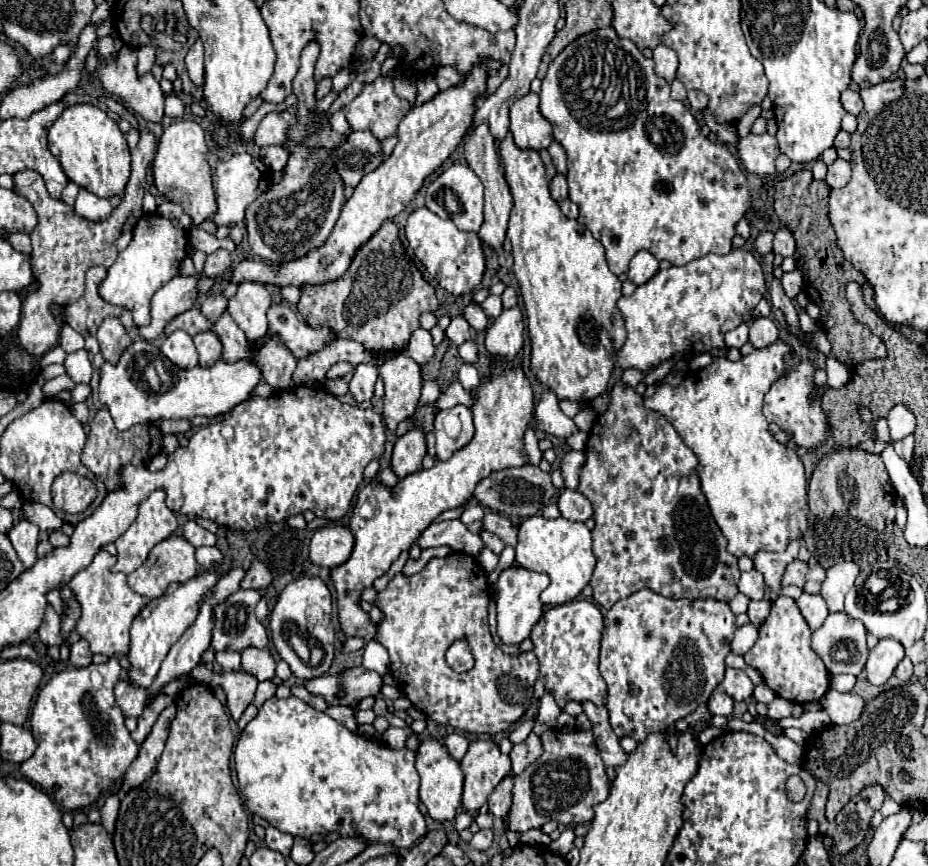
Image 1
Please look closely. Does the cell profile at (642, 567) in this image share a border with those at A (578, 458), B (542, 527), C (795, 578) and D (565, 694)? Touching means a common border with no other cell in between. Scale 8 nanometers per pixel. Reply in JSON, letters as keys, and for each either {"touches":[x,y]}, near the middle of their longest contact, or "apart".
{"A":{"touches":[579,469]},"B":{"touches":[593,554]},"C":"apart","D":{"touches":[598,605]}}

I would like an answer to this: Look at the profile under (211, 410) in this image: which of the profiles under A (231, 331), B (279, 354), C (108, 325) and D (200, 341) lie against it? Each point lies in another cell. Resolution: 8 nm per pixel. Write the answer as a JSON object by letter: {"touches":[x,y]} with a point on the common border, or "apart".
{"A":{"touches":[236,360]},"B":{"touches":[259,368]},"C":{"touches":[120,356]},"D":{"touches":[211,365]}}

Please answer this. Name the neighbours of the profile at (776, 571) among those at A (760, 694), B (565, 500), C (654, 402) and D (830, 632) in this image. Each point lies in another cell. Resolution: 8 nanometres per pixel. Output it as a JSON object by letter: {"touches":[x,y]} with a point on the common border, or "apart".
{"A":"apart","B":"apart","C":{"touches":[776,551]},"D":"apart"}

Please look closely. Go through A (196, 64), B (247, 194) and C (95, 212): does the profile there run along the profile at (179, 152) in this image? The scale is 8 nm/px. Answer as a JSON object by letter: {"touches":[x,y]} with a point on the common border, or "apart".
{"A":"apart","B":{"touches":[214,190]},"C":"apart"}

